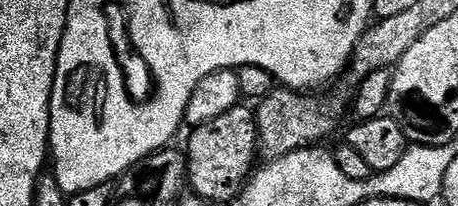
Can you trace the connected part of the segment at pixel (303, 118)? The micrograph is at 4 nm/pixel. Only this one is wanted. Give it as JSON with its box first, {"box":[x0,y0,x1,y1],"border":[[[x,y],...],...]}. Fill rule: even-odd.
{"box":[256,87,347,159],"border":[[[278,87],[274,89],[271,95],[261,98],[256,106],[257,114],[257,143],[259,153],[262,158],[272,159],[282,157],[288,153],[293,153],[296,149],[307,149],[316,146],[324,137],[329,137],[337,129],[337,124],[341,121],[345,109],[347,113],[347,105],[344,105],[337,97],[317,97],[321,95],[310,95],[305,91],[295,89],[286,89]]]}

